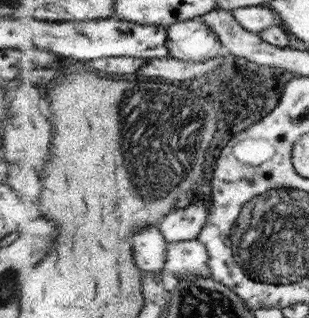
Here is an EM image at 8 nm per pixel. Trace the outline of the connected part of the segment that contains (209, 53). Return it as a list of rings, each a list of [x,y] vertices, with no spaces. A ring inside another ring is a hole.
[[[203,19],[175,22],[169,26],[170,56],[202,64],[225,52],[219,34]]]

